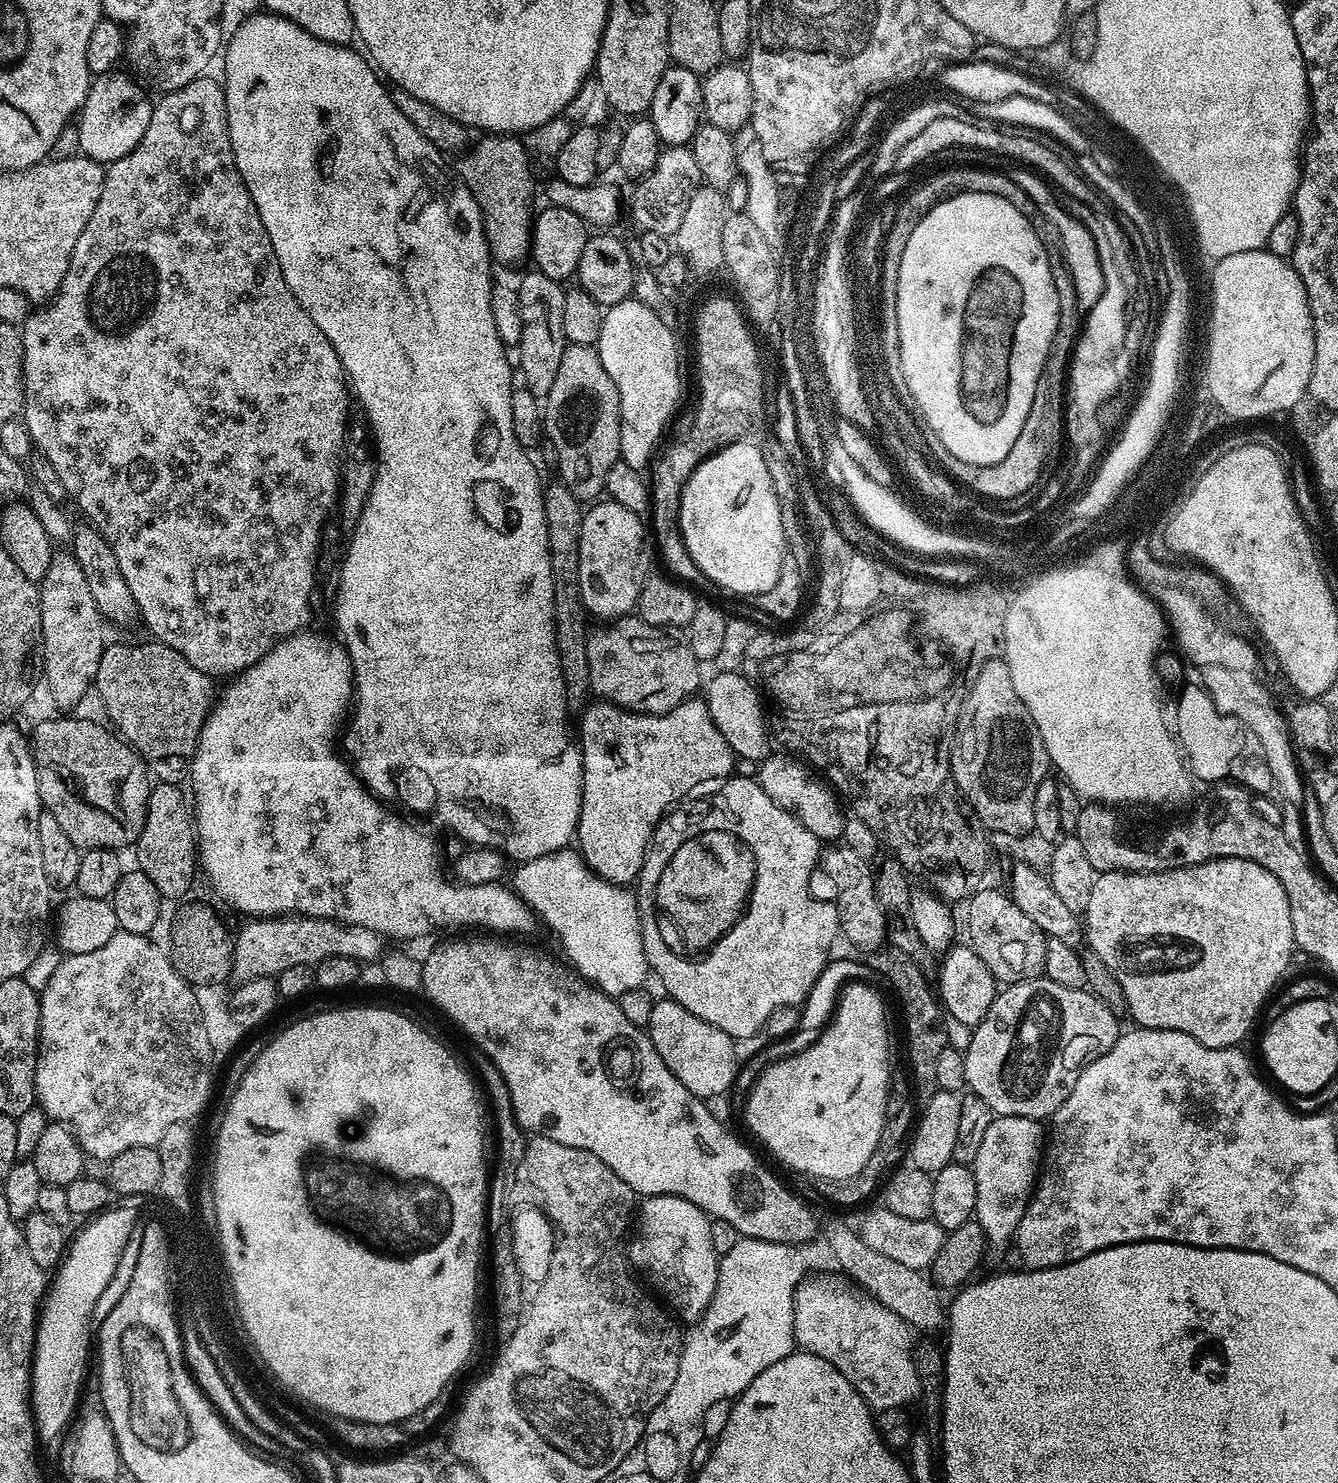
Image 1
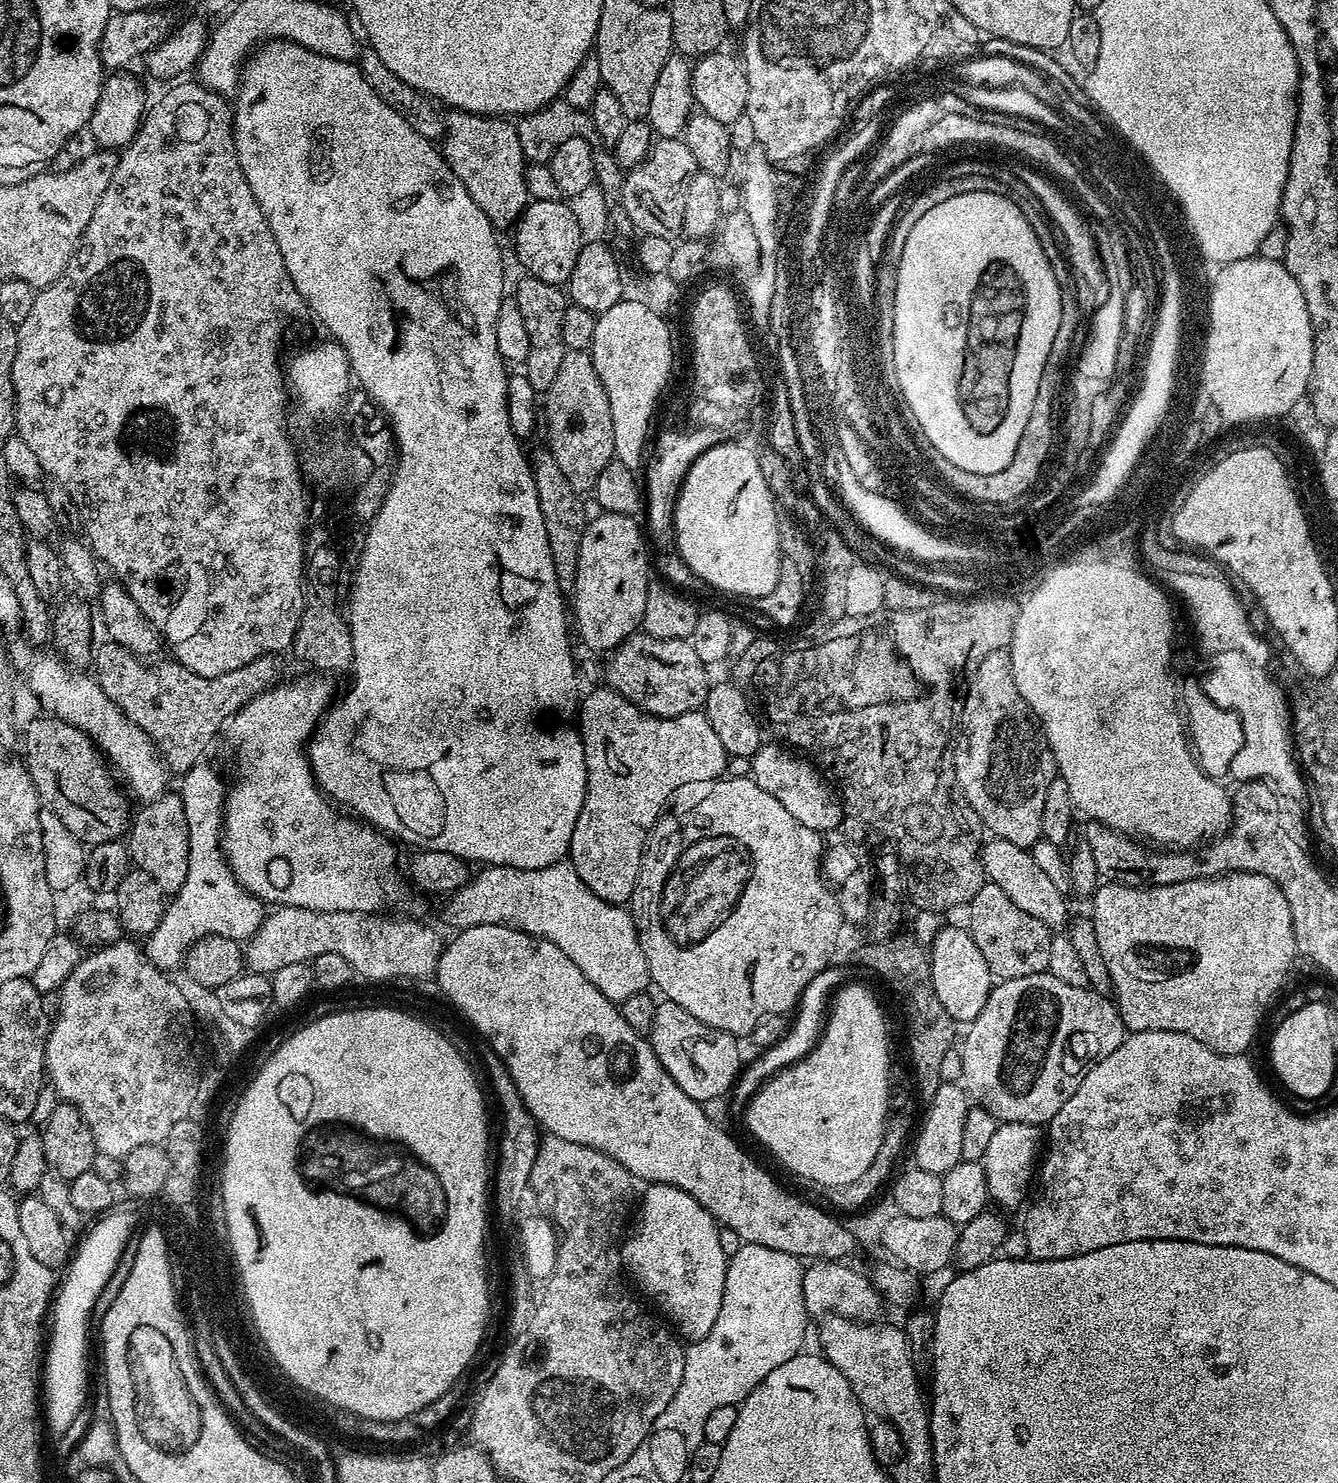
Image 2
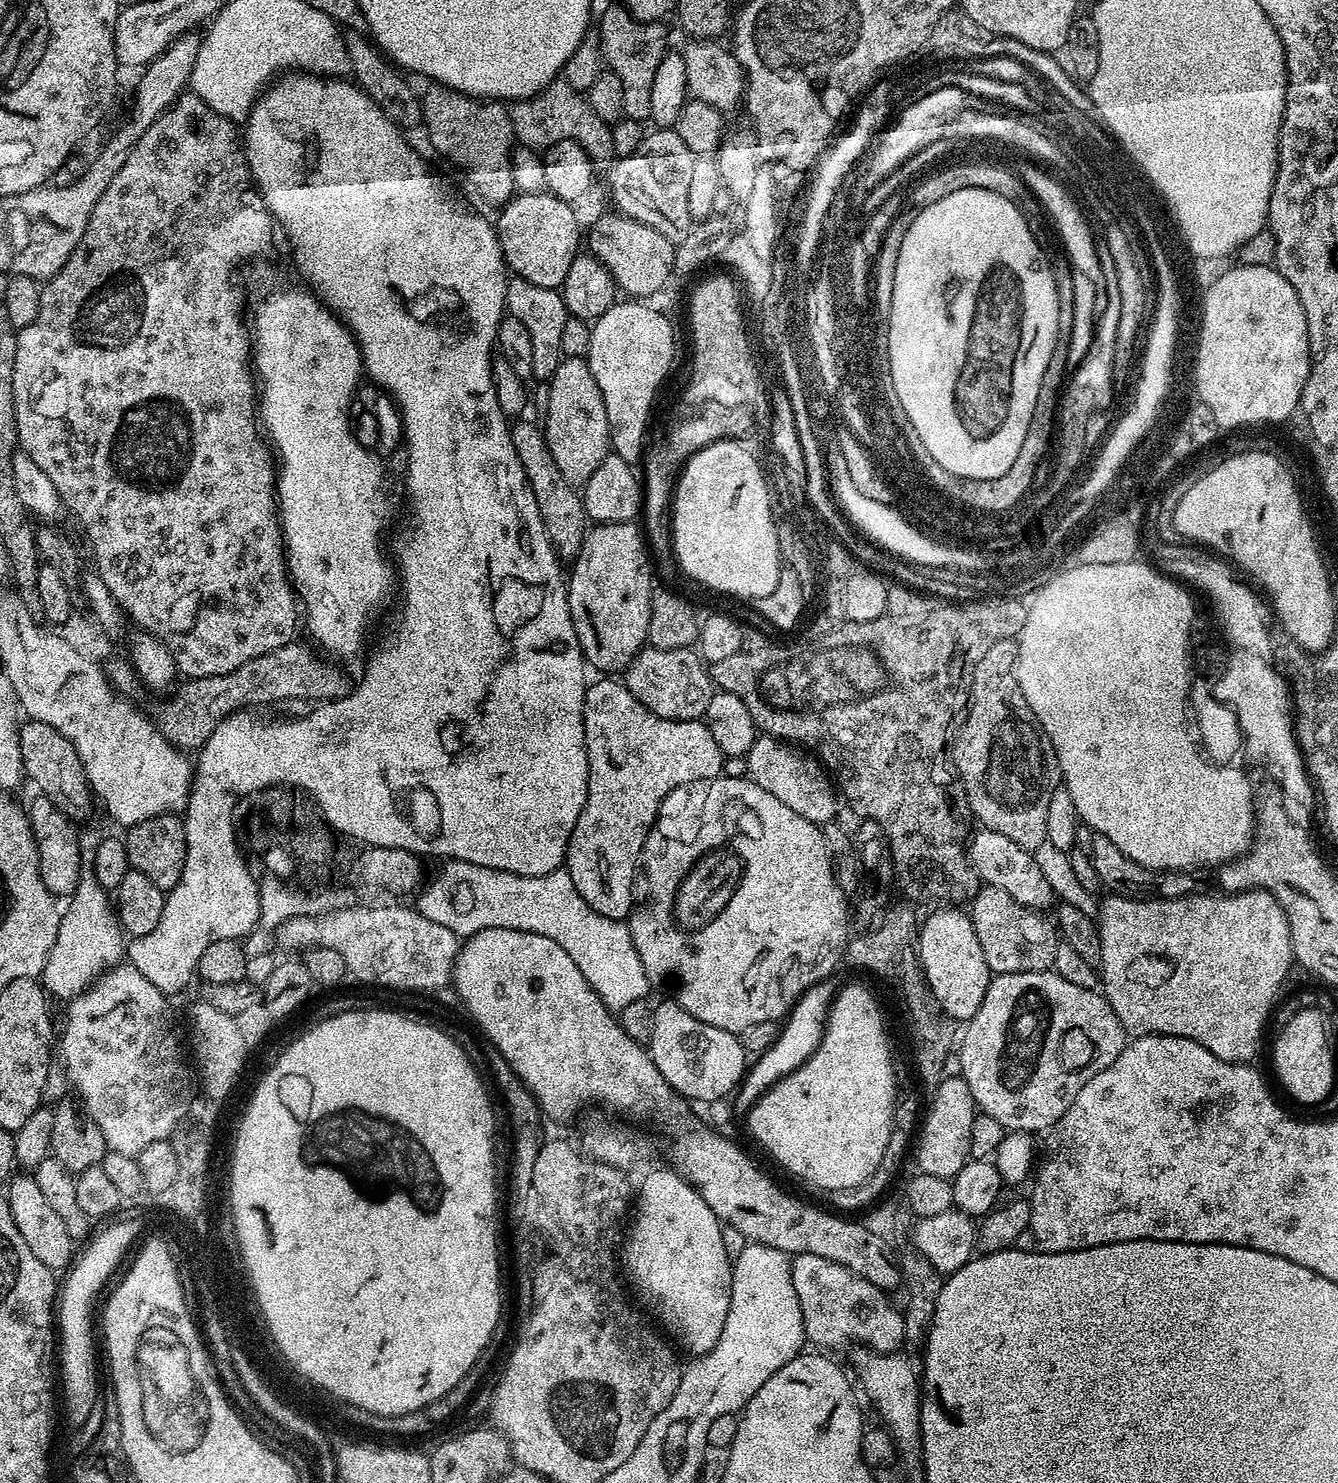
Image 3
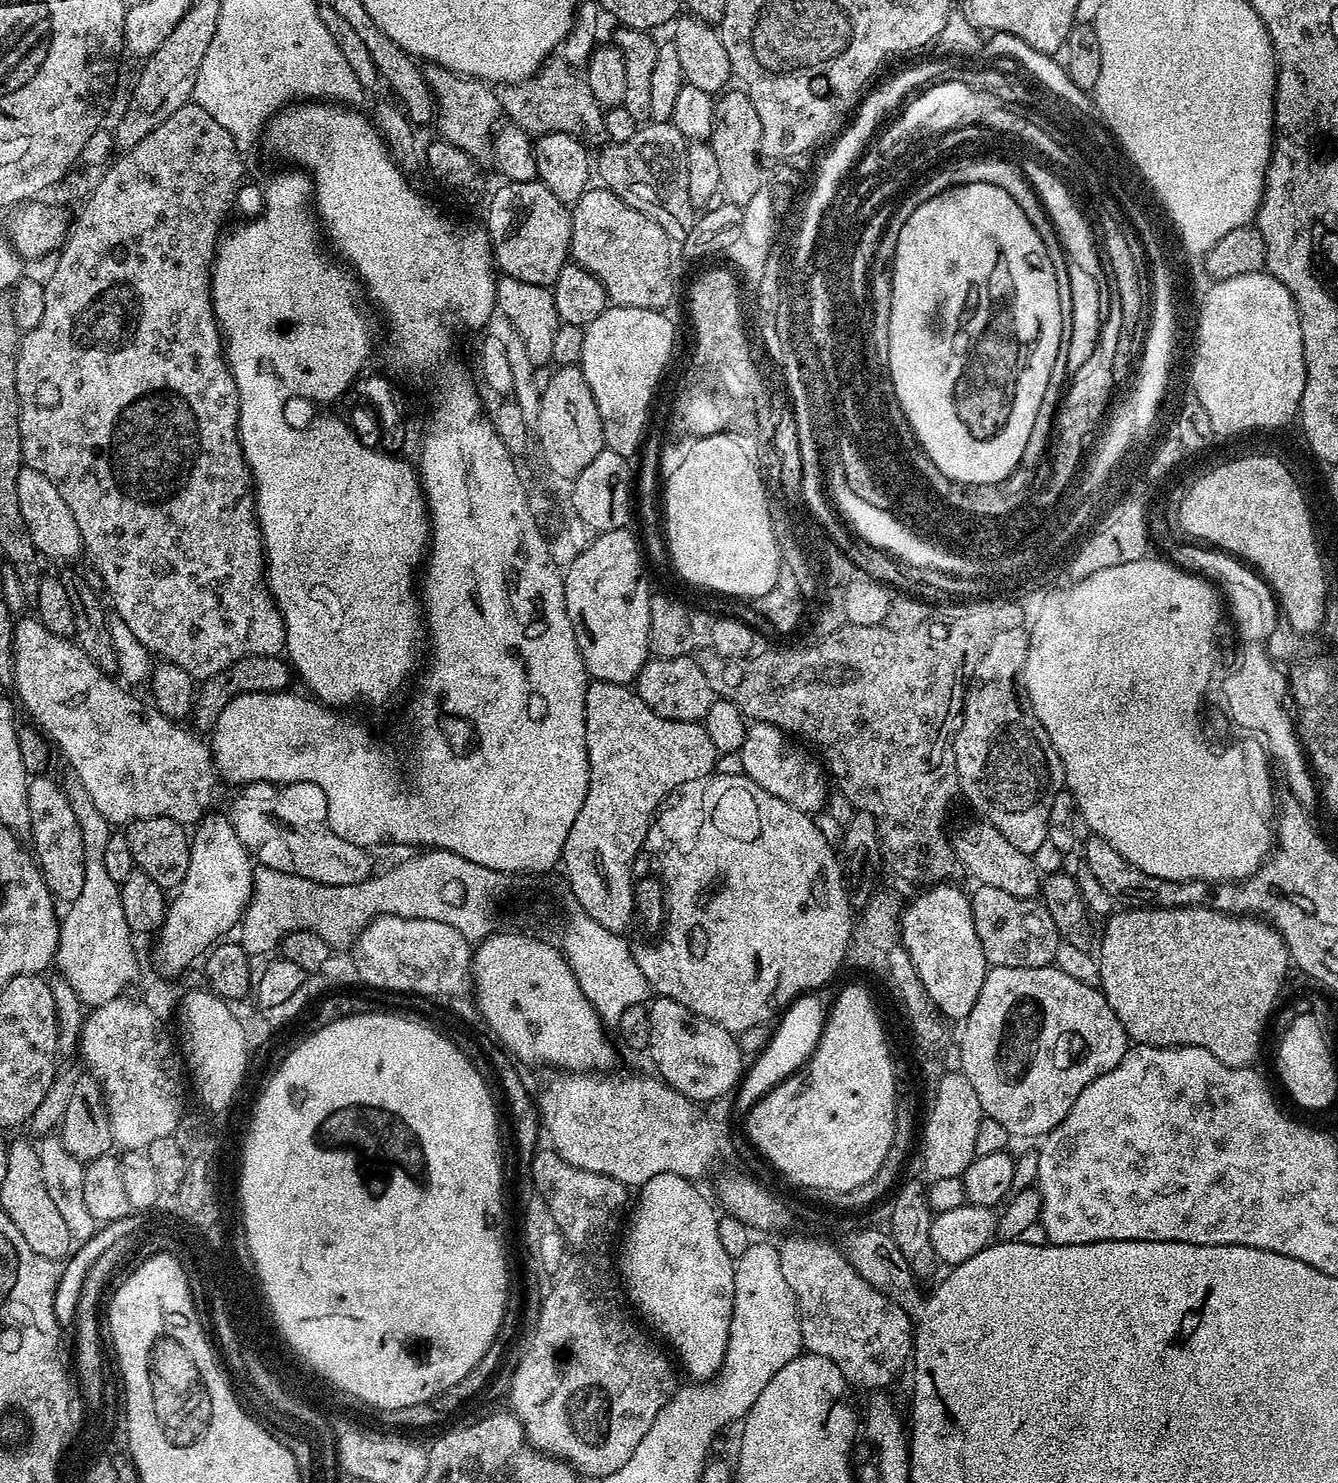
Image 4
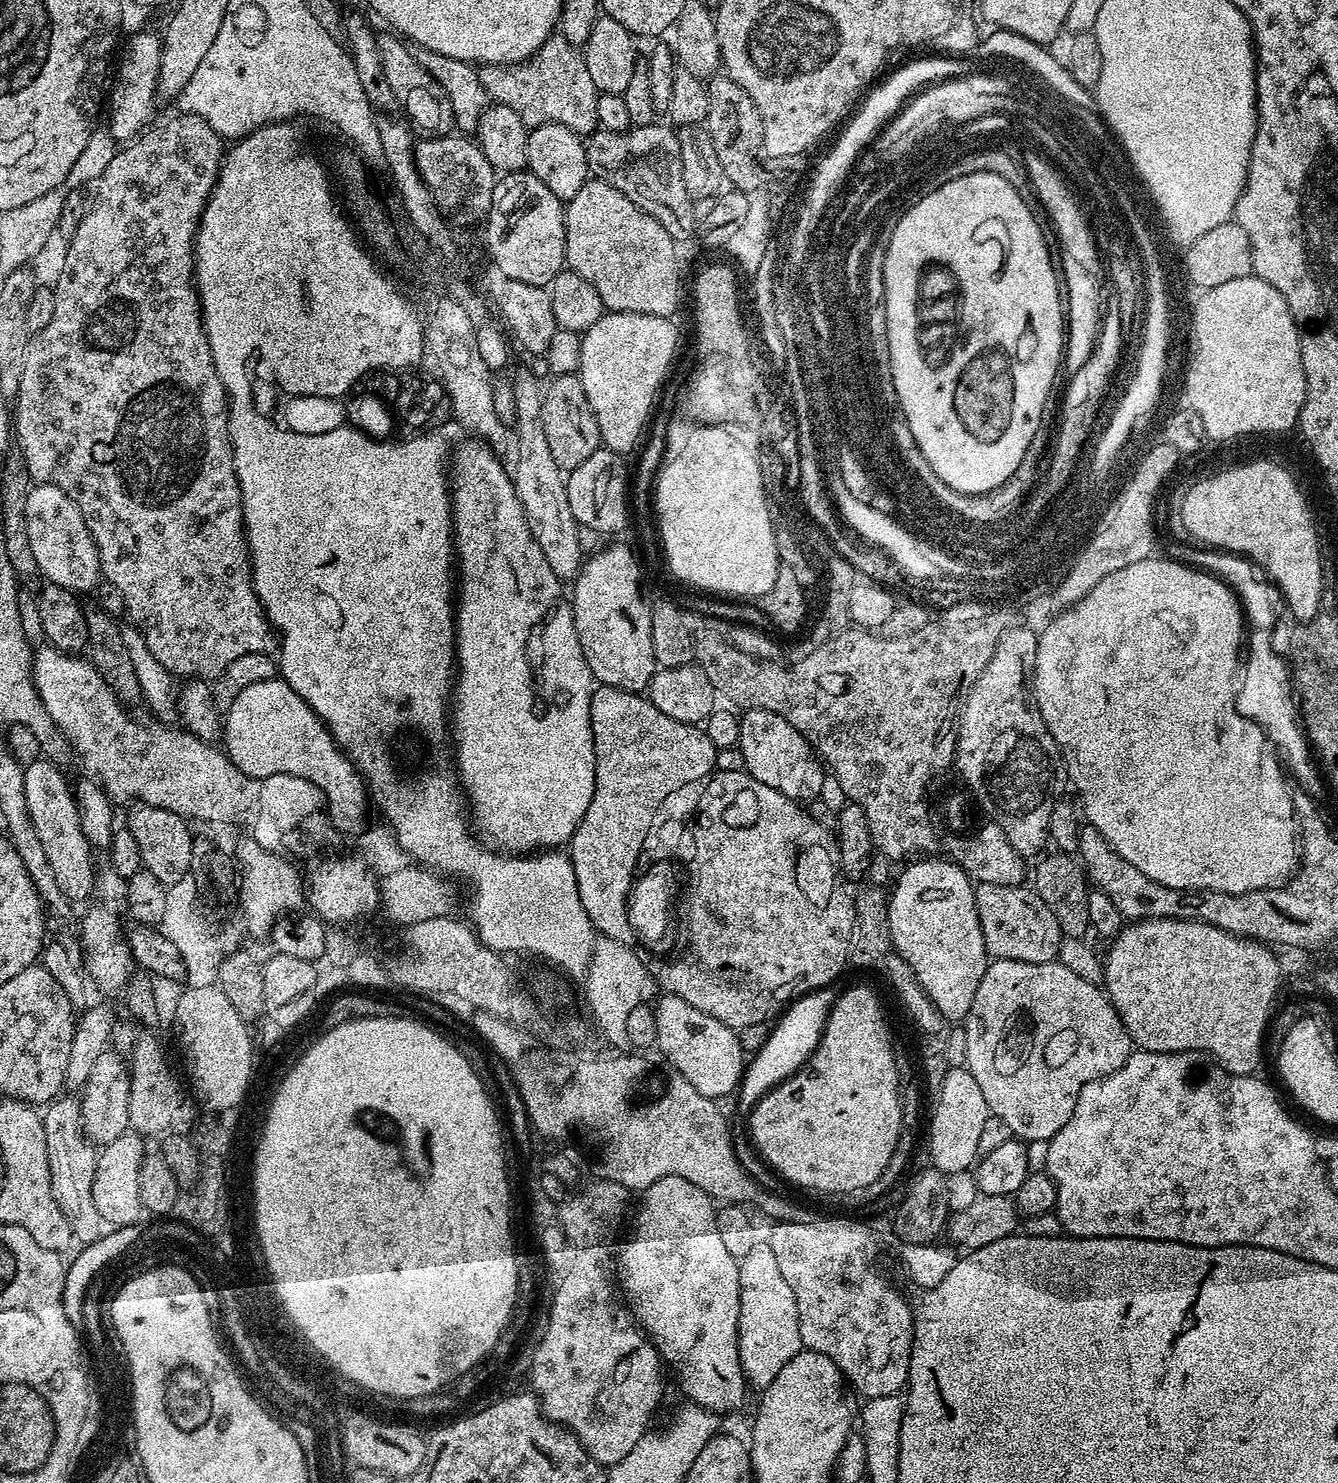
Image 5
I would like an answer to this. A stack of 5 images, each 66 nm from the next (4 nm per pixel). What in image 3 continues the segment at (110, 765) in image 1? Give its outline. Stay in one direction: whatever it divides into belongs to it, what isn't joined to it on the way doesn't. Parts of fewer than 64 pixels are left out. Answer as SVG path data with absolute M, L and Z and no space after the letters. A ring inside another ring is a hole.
M26 720L20 727L20 752L25 777L29 781L31 779L48 800L54 802L73 821L80 822L87 816L92 804L94 806L94 798L84 767L69 739L44 722Z

